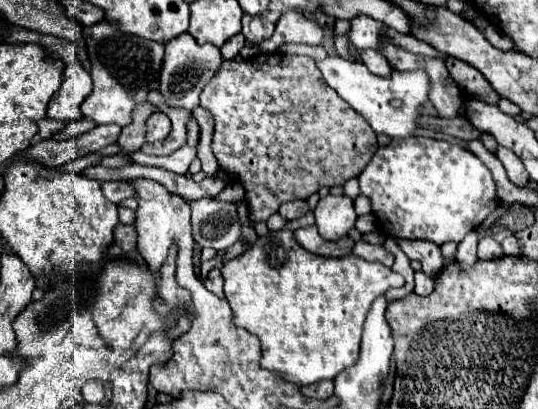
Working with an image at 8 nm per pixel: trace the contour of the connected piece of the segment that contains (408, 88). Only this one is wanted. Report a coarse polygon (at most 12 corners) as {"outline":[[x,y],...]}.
{"outline":[[346,58],[316,62],[376,134],[410,138],[426,70],[378,76]]}

